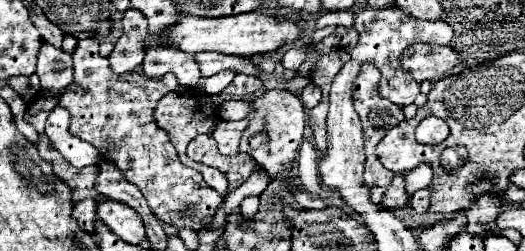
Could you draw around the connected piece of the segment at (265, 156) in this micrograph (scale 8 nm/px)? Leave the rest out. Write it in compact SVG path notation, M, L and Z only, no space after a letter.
M267 89L261 97L251 101L251 107L253 109L245 117L249 121L249 125L241 137L241 151L249 151L249 137L253 133L267 131L269 143L261 145L259 149L251 149L251 157L257 159L257 155L259 155L259 163L267 169L267 173L273 180L287 181L286 179L291 177L291 161L293 161L293 157L301 145L301 139L303 139L305 121L307 121L305 109L303 109L297 95L293 95L289 91L279 91L279 89Z

